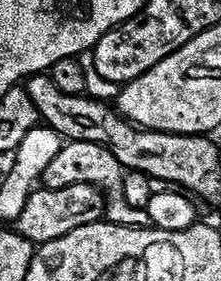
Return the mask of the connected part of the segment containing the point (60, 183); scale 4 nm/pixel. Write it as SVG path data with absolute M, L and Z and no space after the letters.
M67 140L59 149L58 153L51 158L50 165L41 173L39 182L49 191L57 191L66 185L94 185L104 195L103 218L114 225L123 227L147 227L149 226L148 215L142 207L132 207L122 193L126 169L101 143L94 141Z

